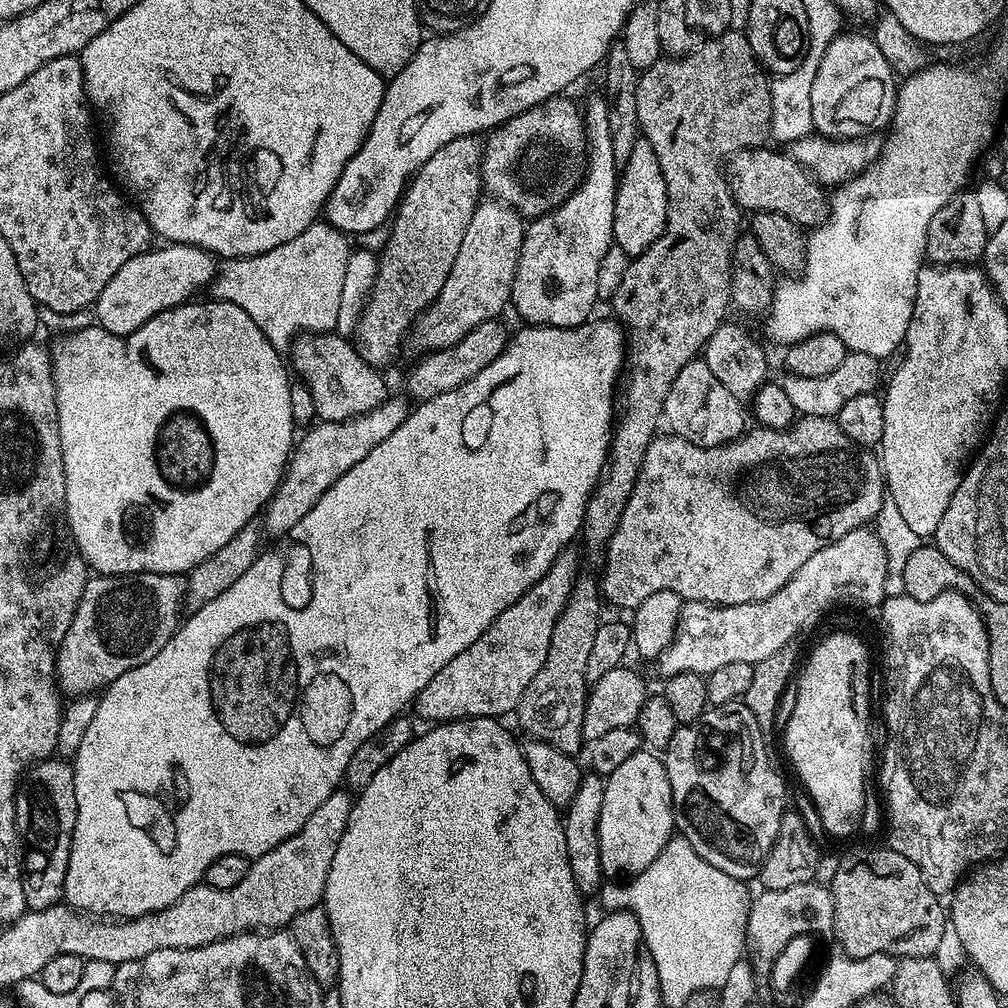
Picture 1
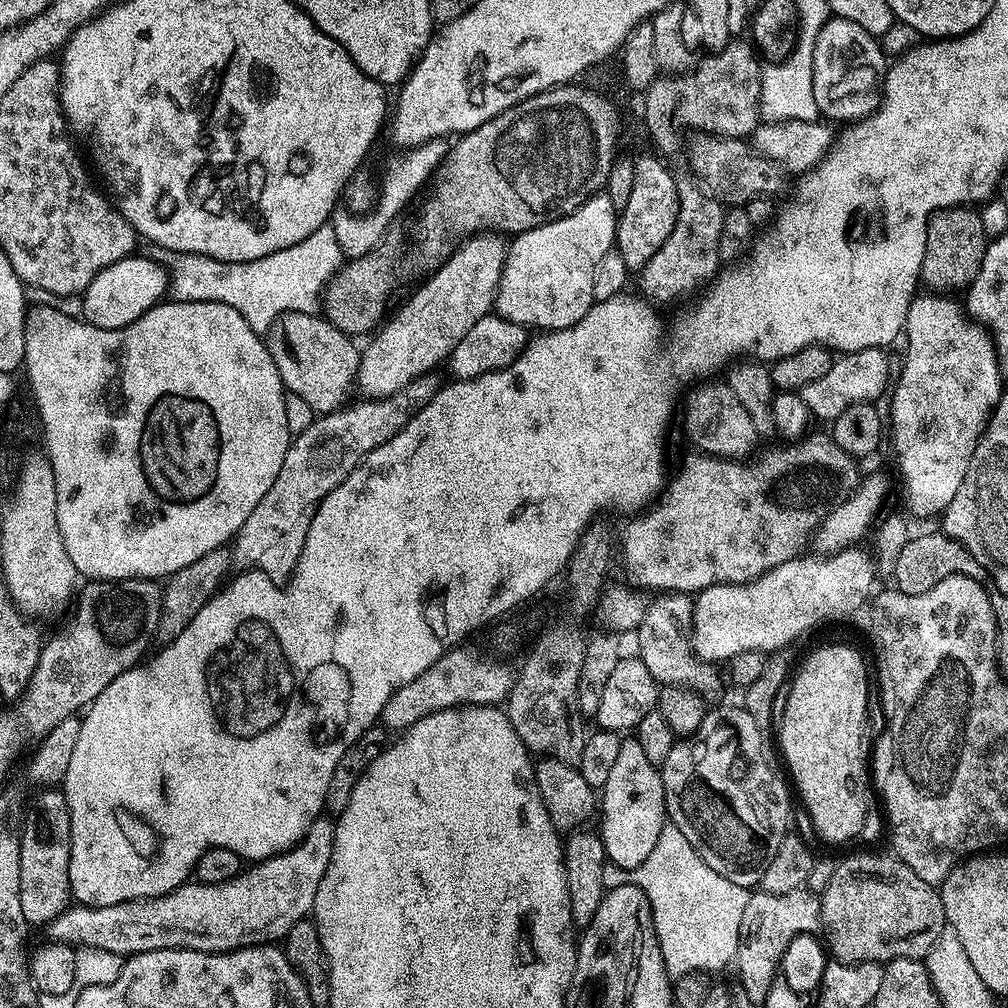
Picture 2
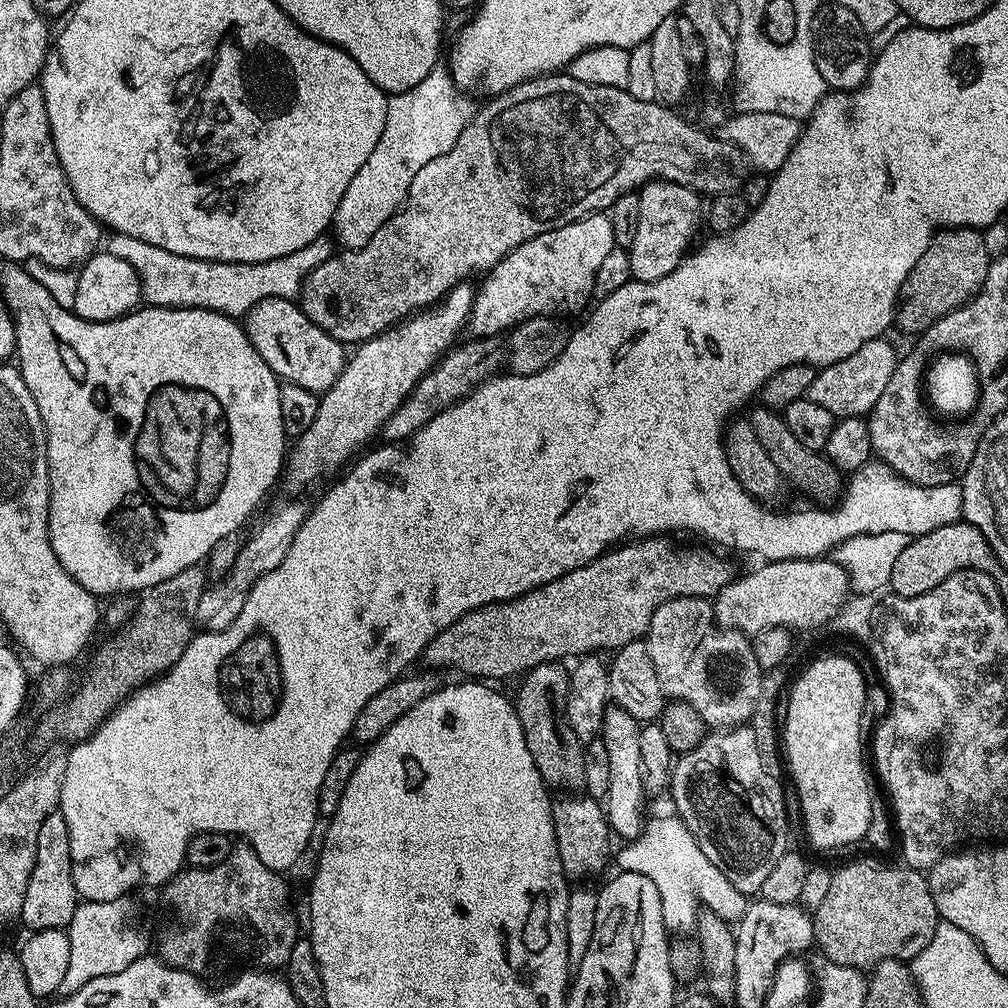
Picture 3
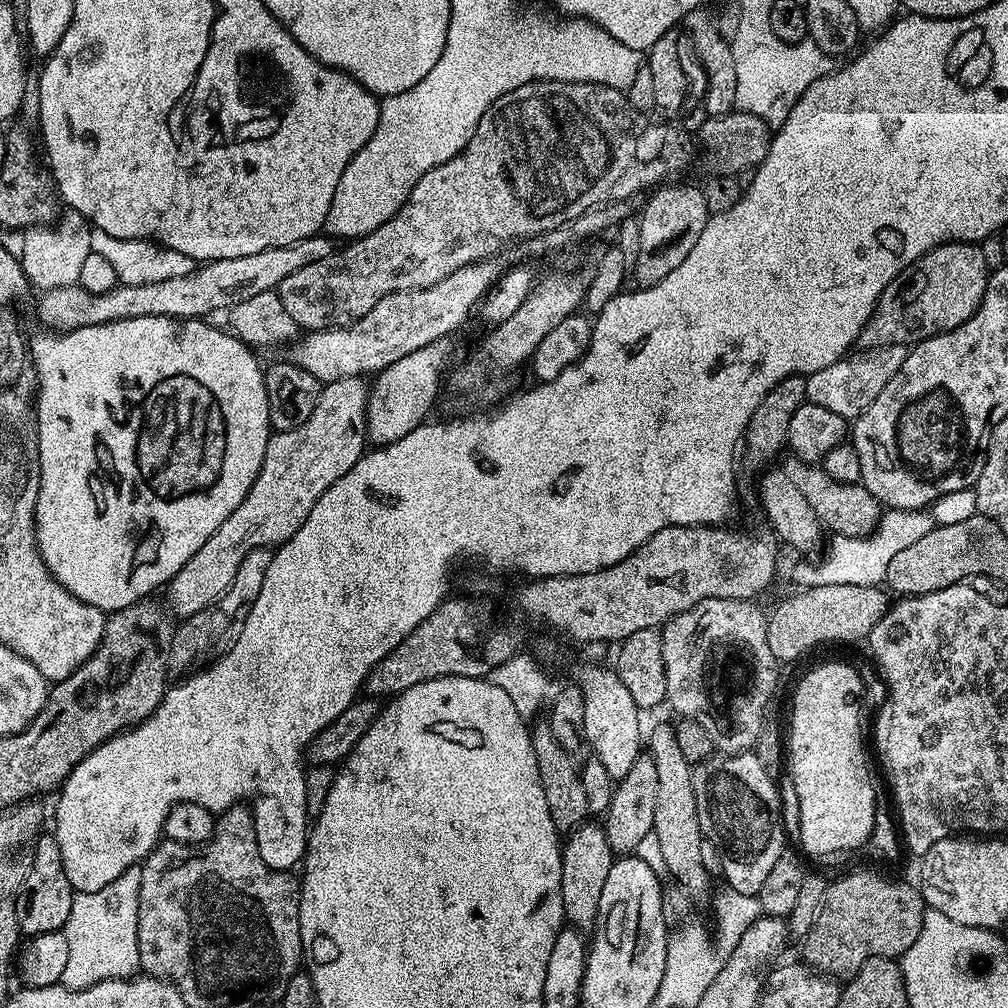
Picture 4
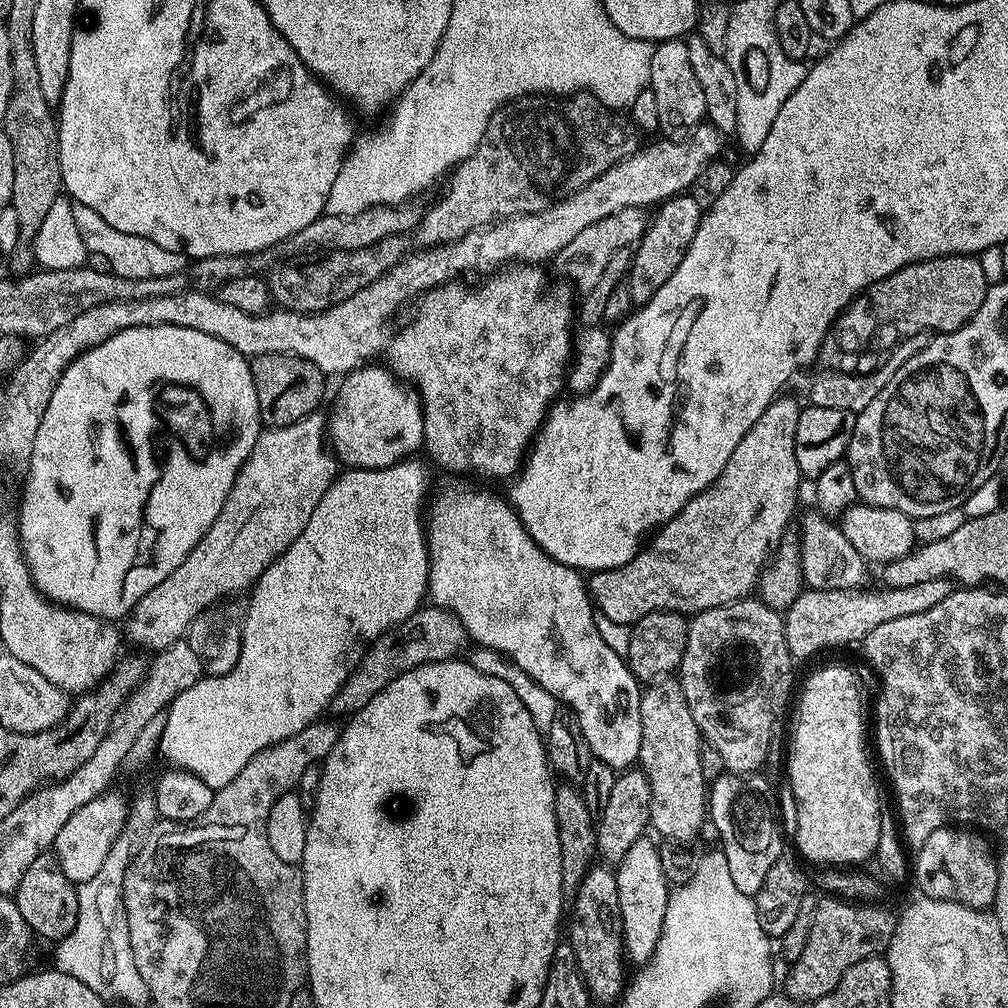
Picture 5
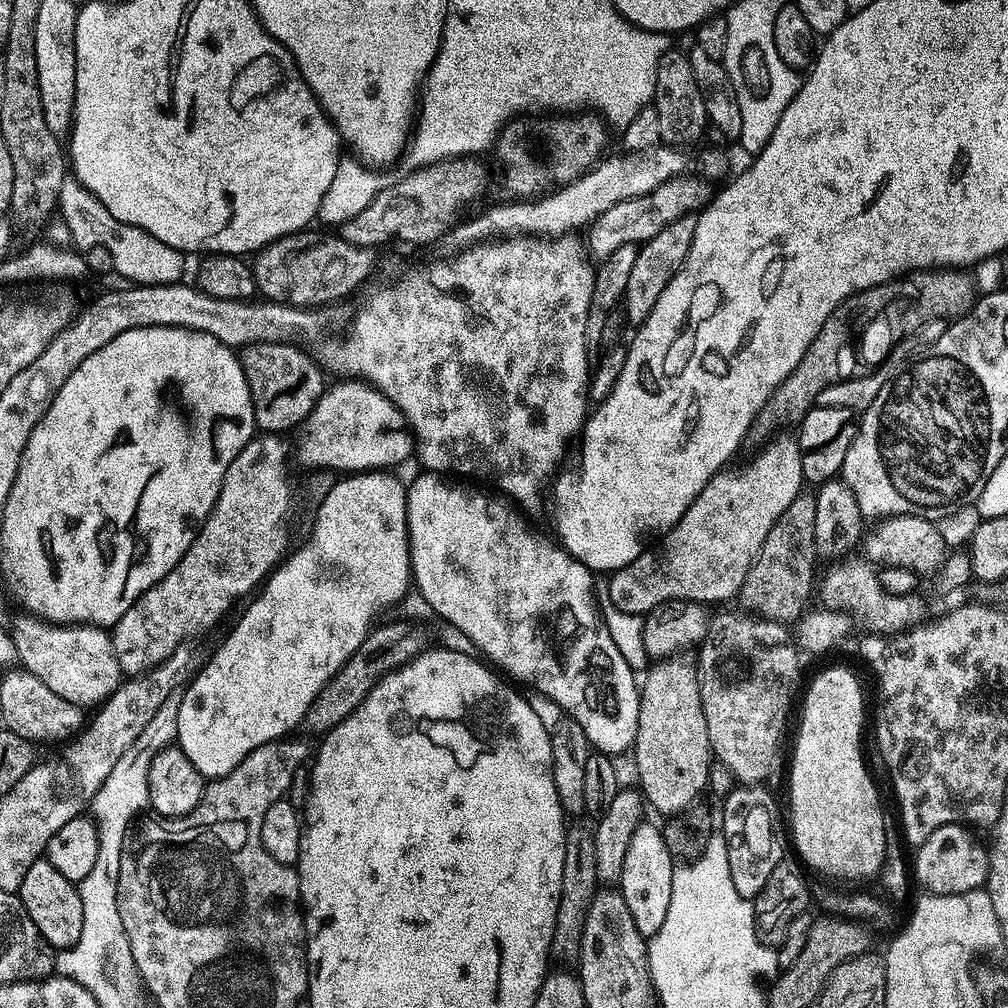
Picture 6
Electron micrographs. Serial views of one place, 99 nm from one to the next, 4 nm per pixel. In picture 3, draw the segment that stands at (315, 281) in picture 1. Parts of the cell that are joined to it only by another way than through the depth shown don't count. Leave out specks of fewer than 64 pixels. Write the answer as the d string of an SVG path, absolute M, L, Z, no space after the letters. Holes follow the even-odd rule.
M112 232L109 237L106 251L134 268L140 279L143 299L149 305L157 308L208 308L233 318L247 317L250 309L266 298L291 300L299 297L304 279L334 254L333 241L327 235L314 238L310 246L302 246L302 250L294 250L294 254L257 264L223 264L221 260L199 260L170 254L170 250L162 250L162 246L150 246L150 242L142 242L142 238L130 238L130 234L121 232Z

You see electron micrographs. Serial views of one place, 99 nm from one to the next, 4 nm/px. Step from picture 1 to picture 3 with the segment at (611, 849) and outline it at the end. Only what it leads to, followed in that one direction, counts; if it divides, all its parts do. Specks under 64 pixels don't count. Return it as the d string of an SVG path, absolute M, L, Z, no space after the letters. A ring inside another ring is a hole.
M612 706L604 713L602 739L606 746L606 758L610 758L610 790L606 797L608 825L624 842L640 835L646 823L646 816L643 816L646 793L642 786L642 761L638 751L641 727L641 721L635 720L621 708Z

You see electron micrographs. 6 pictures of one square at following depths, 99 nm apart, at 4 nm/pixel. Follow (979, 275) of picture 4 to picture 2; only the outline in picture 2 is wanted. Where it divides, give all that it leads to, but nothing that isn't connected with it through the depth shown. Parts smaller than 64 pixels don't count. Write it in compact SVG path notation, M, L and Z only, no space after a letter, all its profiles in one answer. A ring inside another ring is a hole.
M975 207L939 208L929 216L926 226L926 246L920 267L923 287L936 294L963 293L974 282L989 243L990 237L982 230L982 218Z

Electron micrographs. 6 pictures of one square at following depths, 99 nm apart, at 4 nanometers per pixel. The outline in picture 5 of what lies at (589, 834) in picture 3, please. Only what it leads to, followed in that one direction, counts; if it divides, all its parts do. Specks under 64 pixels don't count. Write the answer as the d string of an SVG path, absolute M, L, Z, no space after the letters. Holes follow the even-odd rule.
M593 866L586 873L570 904L572 925L567 925L566 936L578 958L580 975L588 986L591 999L608 1004L619 1001L626 988L624 964L626 953L620 930L620 907L618 906L618 882L615 871L608 866Z

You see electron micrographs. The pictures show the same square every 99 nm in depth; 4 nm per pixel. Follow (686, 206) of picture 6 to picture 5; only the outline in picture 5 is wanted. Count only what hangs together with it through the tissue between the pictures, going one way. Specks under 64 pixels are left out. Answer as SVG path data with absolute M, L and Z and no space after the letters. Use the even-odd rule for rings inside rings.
M623 208L618 210L618 214L610 214L598 222L593 222L591 226L586 226L586 230L582 230L570 241L570 246L562 246L560 253L554 257L557 274L576 280L581 293L588 292L598 286L598 281L602 279L602 270L606 270L606 262L610 262L617 250L631 249L640 243L644 231L648 228L649 219L649 213L645 209Z

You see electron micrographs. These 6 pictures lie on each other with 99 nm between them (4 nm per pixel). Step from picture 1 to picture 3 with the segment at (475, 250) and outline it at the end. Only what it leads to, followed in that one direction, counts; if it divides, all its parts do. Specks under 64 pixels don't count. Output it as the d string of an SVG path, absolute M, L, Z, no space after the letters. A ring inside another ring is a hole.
M456 284L435 306L407 317L373 340L363 341L353 351L357 352L347 357L338 382L319 397L314 422L287 453L286 480L288 476L290 487L304 488L339 464L347 465L365 447L363 444L383 429L411 389L457 343L456 335L465 331L476 297L476 288L470 285Z

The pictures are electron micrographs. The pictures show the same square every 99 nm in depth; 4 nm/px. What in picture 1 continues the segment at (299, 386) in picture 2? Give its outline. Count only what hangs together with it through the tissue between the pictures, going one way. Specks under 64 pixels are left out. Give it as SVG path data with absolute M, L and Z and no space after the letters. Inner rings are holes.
M335 331L304 334L290 345L290 368L310 390L314 398L316 415L321 421L338 422L349 416L361 416L374 410L383 400L388 399L390 389L384 385L379 371L365 362L351 339Z

